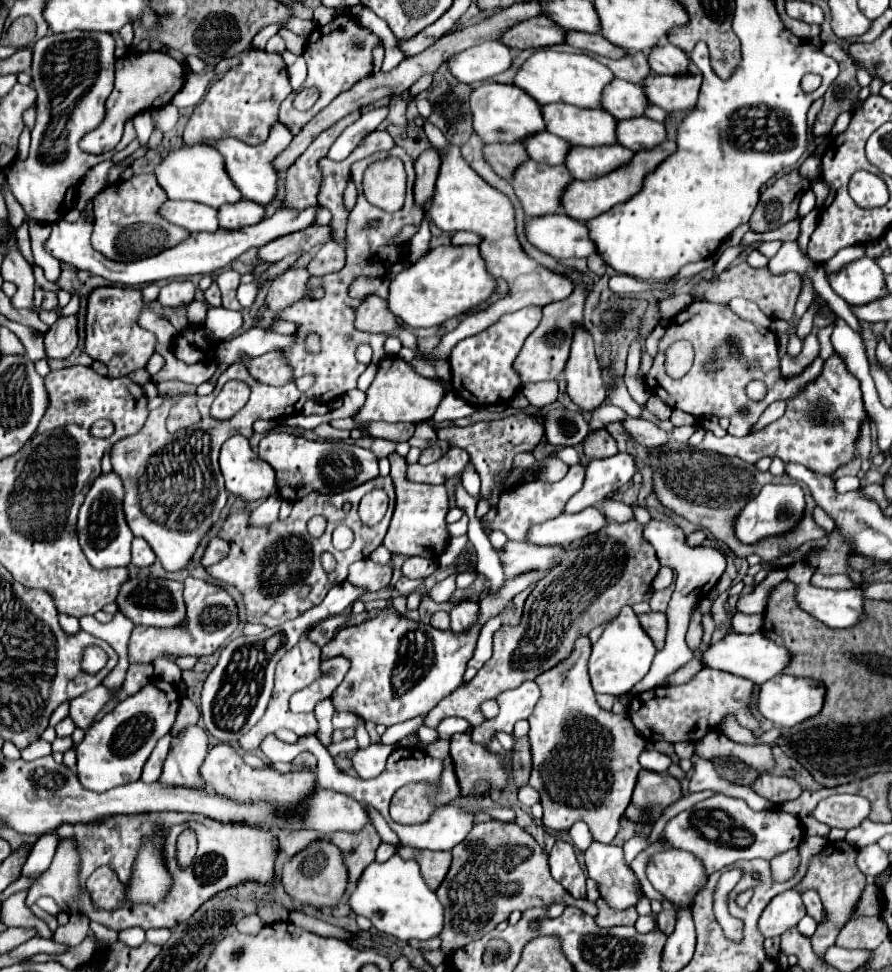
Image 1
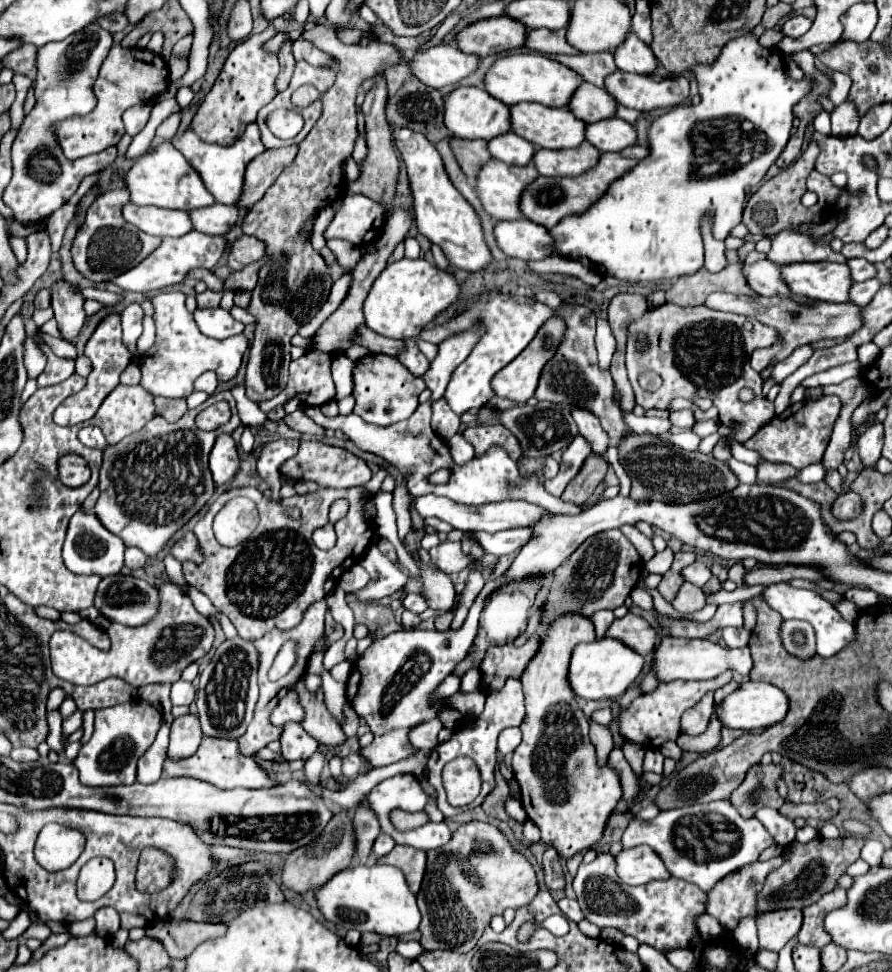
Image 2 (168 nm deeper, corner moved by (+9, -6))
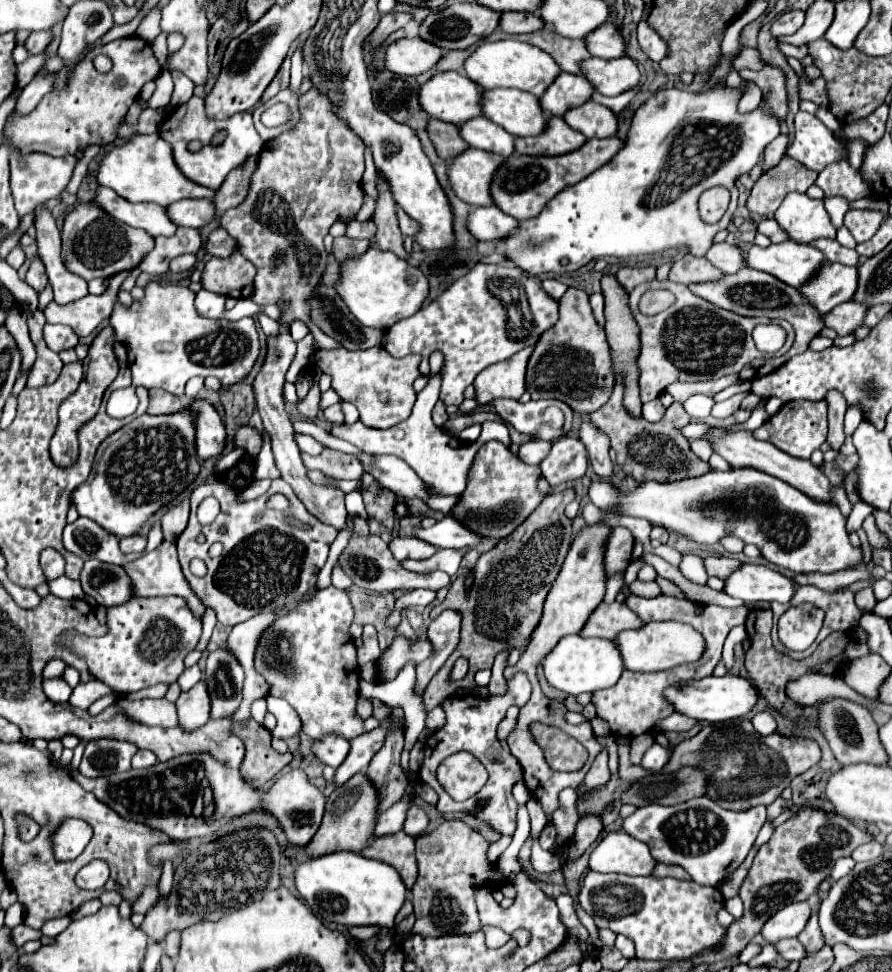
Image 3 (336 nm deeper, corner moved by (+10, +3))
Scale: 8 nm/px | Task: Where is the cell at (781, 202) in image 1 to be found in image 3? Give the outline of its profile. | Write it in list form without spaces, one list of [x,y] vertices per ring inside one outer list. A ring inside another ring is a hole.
[[[784,156],[776,168],[764,172],[754,184],[748,198],[748,210],[752,214],[772,216],[788,192],[806,192],[816,176],[818,172],[812,172],[804,164]]]

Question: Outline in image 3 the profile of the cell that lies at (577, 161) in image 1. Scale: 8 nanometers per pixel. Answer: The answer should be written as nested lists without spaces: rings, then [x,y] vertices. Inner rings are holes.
[[[550,116],[546,122],[546,128],[538,136],[528,136],[528,138],[516,138],[514,148],[518,154],[536,154],[536,156],[558,156],[566,154],[568,150],[576,150],[586,142],[586,138],[570,128],[560,116]]]

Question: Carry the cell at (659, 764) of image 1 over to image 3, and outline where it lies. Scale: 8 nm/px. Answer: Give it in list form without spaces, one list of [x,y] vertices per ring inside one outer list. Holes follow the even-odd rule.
[[[654,742],[654,744],[646,750],[640,766],[646,768],[646,770],[650,770],[650,772],[660,772],[660,770],[668,764],[670,754],[672,754],[672,746],[670,746],[670,748],[664,748],[664,746],[660,746],[658,742]]]

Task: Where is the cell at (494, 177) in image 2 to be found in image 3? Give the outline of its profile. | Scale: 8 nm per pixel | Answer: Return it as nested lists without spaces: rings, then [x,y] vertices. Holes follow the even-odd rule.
[[[466,148],[446,166],[448,182],[454,194],[470,206],[492,204],[488,196],[488,182],[492,172],[504,162],[502,156],[492,152],[480,152],[476,148]]]

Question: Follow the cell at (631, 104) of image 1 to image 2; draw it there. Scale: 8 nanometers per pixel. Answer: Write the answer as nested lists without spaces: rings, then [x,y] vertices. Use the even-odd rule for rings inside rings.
[[[583,83],[577,89],[577,93],[573,93],[573,101],[569,103],[569,109],[575,113],[577,119],[583,119],[587,123],[597,123],[615,117],[617,101],[607,89]]]

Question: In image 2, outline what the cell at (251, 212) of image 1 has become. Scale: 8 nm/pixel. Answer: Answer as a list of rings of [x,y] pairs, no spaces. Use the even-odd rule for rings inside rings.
[[[223,203],[193,209],[191,213],[193,227],[205,235],[225,235],[235,227],[237,219],[239,219],[239,207]]]

